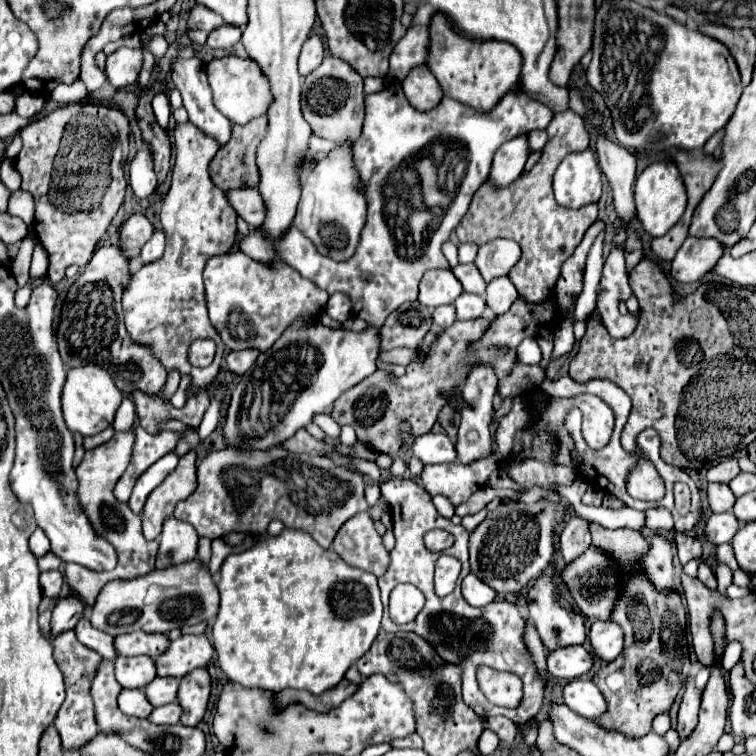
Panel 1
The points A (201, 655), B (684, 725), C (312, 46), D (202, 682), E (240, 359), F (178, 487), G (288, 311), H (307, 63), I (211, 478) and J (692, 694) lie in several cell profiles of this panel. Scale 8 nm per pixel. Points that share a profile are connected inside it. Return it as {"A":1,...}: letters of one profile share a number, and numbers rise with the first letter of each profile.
{"A":1,"B":2,"C":3,"D":4,"E":5,"F":6,"G":7,"H":3,"I":8,"J":2}

